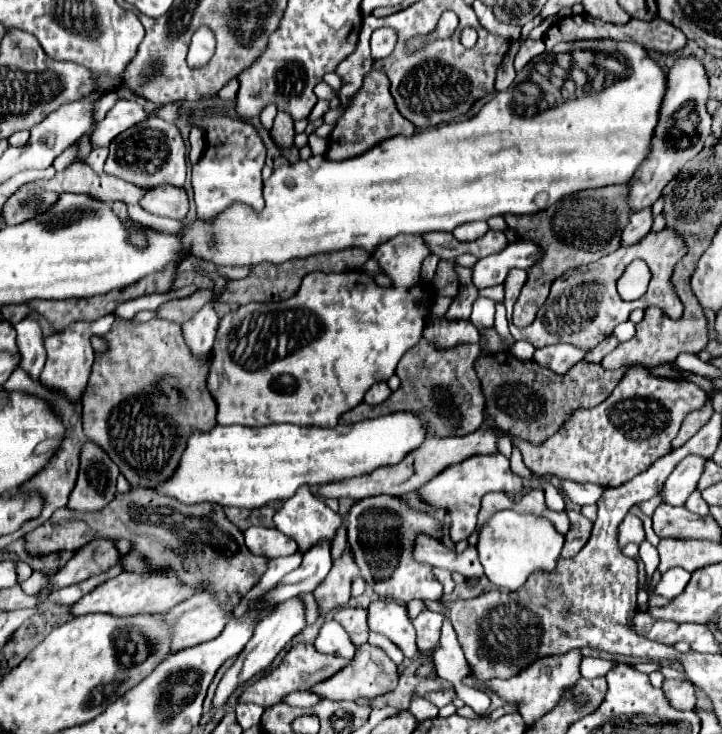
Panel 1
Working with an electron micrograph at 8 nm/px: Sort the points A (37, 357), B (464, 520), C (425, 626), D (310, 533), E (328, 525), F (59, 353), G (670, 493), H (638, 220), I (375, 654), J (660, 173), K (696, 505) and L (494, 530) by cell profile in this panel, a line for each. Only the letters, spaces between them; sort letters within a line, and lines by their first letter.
A
B
C
D E
F
G
H
I
J
K
L

